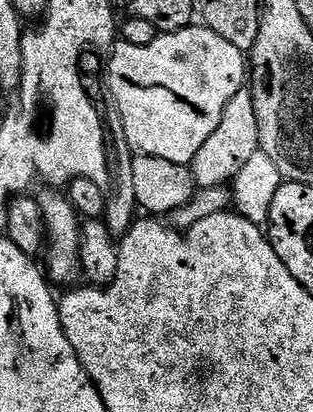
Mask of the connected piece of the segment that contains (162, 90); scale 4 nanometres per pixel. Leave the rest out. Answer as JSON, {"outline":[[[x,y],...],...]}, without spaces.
{"outline":[[[203,24],[187,26],[172,34],[160,34],[154,44],[138,48],[135,44],[117,41],[107,60],[107,91],[120,113],[126,140],[136,154],[158,156],[174,164],[188,166],[198,156],[198,148],[214,136],[214,128],[223,120],[226,104],[234,100],[238,91],[246,86],[246,54],[222,40],[218,32]]]}

